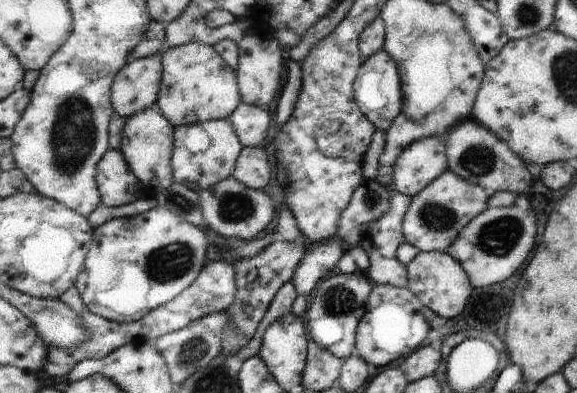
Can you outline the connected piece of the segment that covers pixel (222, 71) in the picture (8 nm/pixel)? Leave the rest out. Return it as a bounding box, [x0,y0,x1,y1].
[158,44,242,126]

